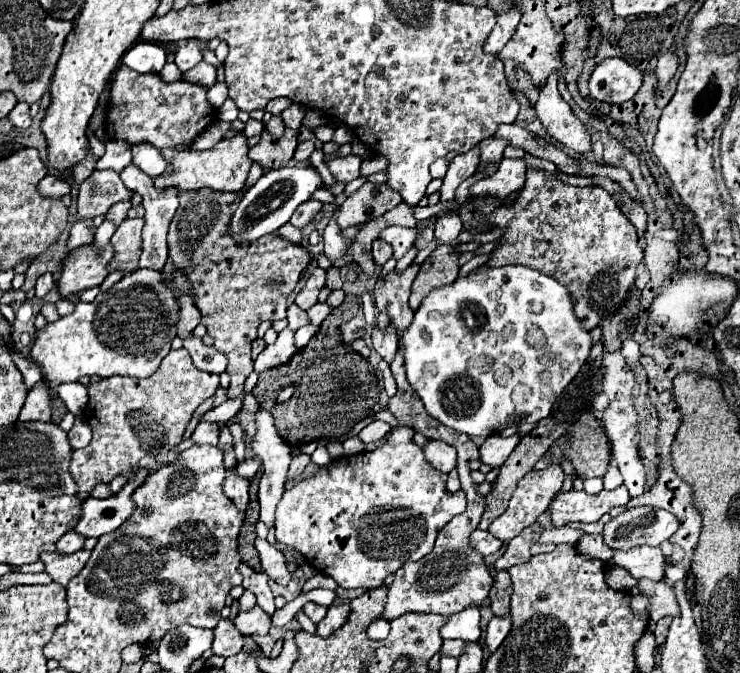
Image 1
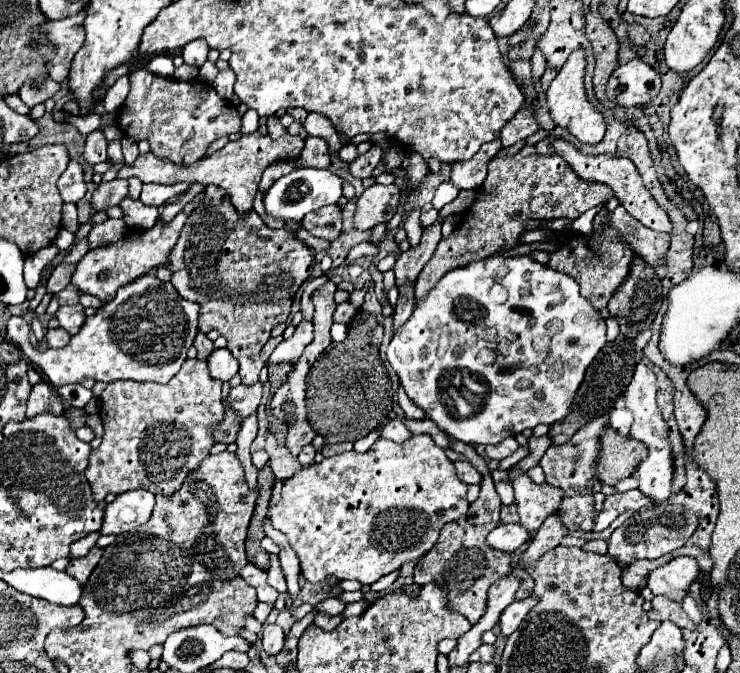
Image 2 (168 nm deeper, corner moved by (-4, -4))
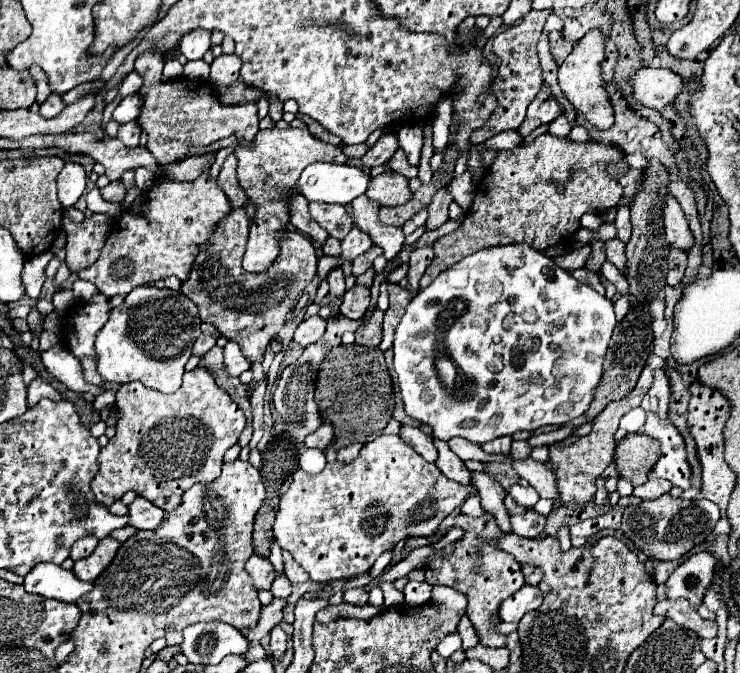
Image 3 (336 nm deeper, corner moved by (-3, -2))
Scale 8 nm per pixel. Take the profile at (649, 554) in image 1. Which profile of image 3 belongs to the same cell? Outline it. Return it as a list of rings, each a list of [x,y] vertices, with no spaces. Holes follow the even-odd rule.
[[[697,552],[689,556],[665,582],[667,598],[687,598],[693,606],[699,606],[705,590],[713,580],[717,560],[709,552]]]

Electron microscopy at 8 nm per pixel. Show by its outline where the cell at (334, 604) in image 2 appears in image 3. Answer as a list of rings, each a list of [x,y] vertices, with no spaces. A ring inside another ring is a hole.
[[[353,588],[353,590],[343,592],[343,602],[353,604],[353,606],[365,606],[367,598],[369,598],[369,594],[365,588]]]

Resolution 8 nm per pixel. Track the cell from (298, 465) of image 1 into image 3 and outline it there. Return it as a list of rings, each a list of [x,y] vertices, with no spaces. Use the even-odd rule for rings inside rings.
[[[321,424],[313,434],[309,434],[305,438],[305,446],[307,448],[319,448],[319,450],[325,450],[325,446],[329,444],[329,440],[333,438],[333,428],[331,424]]]

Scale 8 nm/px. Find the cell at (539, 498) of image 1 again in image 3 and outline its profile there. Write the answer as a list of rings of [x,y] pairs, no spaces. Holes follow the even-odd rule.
[[[523,440],[523,442],[513,442],[513,448],[511,448],[511,458],[517,462],[517,460],[525,460],[525,458],[529,458],[529,454],[531,454],[531,446]]]

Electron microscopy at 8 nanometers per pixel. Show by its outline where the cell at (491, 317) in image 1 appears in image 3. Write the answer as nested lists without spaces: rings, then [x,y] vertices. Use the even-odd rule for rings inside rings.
[[[527,244],[479,250],[443,270],[431,286],[421,290],[409,302],[395,330],[395,372],[405,412],[429,424],[435,438],[461,436],[477,444],[511,436],[519,430],[531,432],[547,424],[565,424],[587,410],[603,372],[603,358],[613,328],[613,302],[575,280],[553,258]],[[441,356],[449,358],[455,368],[451,386],[445,386],[439,376],[435,362]]]

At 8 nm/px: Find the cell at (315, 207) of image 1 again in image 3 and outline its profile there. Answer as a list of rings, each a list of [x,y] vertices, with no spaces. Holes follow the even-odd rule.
[[[311,202],[309,212],[311,212],[311,218],[337,240],[343,240],[347,236],[347,232],[351,230],[351,226],[353,226],[349,214],[339,204]]]

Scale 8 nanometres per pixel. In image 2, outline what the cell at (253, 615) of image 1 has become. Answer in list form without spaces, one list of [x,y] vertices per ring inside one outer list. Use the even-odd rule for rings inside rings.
[[[266,624],[262,630],[262,646],[268,654],[278,654],[284,648],[284,632],[278,624]]]

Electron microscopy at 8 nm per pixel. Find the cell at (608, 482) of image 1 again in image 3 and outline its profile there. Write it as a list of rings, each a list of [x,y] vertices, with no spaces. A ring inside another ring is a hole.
[[[649,478],[641,488],[633,488],[633,496],[641,498],[641,500],[655,500],[655,498],[667,494],[669,490],[671,490],[671,484],[667,480]]]

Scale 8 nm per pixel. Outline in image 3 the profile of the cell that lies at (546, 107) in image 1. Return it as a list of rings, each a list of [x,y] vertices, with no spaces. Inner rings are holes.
[[[599,30],[587,32],[575,46],[573,52],[565,58],[565,62],[559,66],[557,82],[565,94],[565,98],[571,102],[577,114],[581,114],[589,126],[597,130],[607,130],[613,124],[613,108],[609,102],[609,96],[605,92],[605,82],[601,80],[601,60],[603,60],[603,34]]]

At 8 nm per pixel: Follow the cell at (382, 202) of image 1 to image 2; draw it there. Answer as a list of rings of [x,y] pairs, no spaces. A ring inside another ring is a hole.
[[[374,184],[364,190],[364,194],[356,200],[356,216],[354,224],[358,230],[372,230],[378,224],[388,222],[396,210],[398,210],[398,200],[402,192],[396,184],[384,186],[384,184]]]

